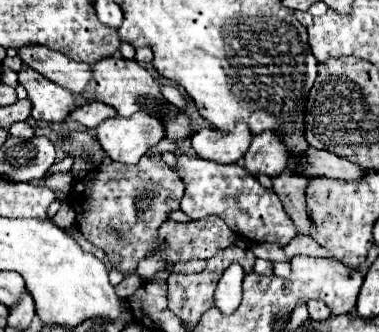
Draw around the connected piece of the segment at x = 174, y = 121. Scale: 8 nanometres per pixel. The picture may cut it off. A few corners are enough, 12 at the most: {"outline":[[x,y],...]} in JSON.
{"outline":[[137,60],[93,64],[87,102],[99,100],[129,118],[159,118],[165,138],[189,138],[193,120],[167,102]]}

